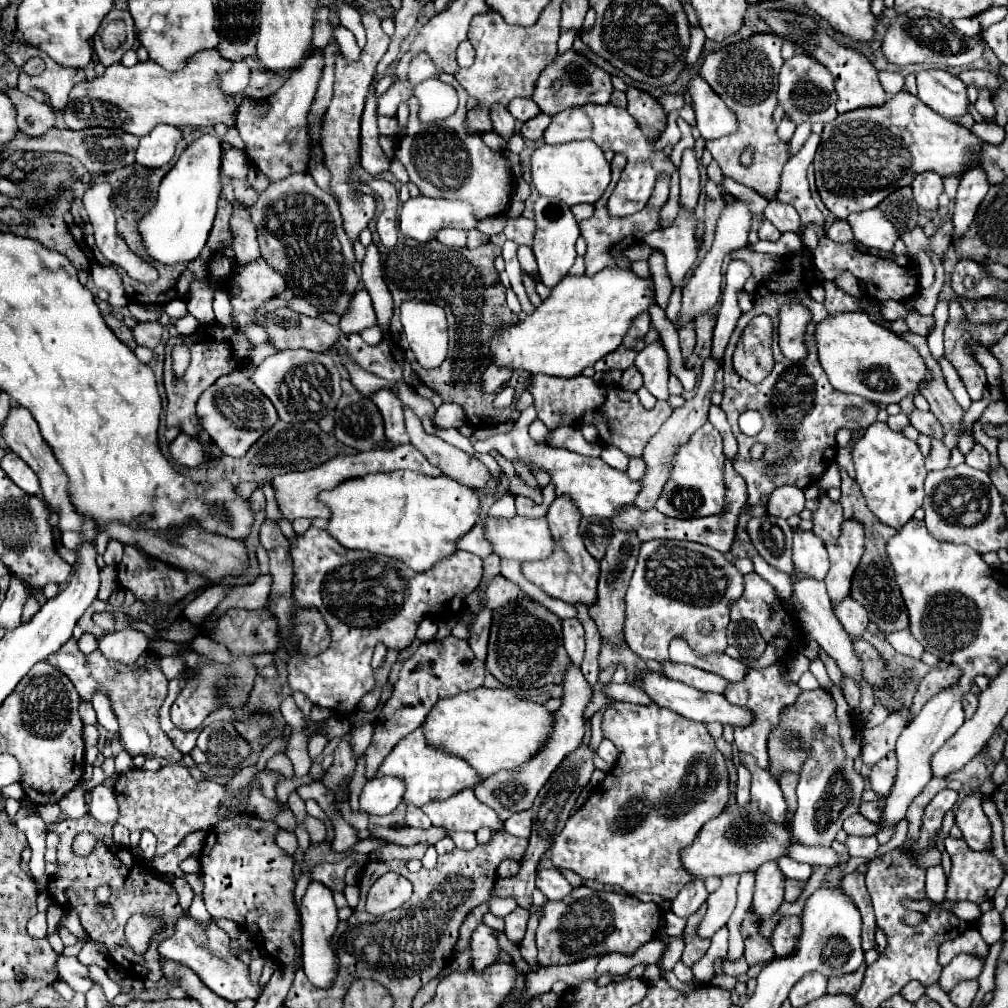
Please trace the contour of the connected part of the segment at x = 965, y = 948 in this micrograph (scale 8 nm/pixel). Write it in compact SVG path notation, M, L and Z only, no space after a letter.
M967 928L965 932L961 932L955 938L941 944L939 964L947 966L953 960L953 956L957 956L957 954L971 954L971 956L985 960L989 954L989 944L983 938L979 938L979 930Z

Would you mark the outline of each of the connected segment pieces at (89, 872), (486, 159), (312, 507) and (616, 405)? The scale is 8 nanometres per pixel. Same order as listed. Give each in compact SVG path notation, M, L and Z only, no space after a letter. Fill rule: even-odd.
M85 814L83 818L79 818L77 822L81 822L81 826L65 826L65 820L59 822L53 832L59 834L59 844L57 844L57 862L63 866L57 874L51 876L49 880L49 894L53 898L53 902L71 908L79 912L81 918L81 926L85 928L85 932L89 934L91 940L99 940L105 942L109 948L121 944L125 938L125 924L127 920L137 914L137 912L169 912L169 926L173 926L173 922L183 914L183 908L177 902L177 892L175 888L161 880L153 868L147 866L147 862L141 862L137 858L133 858L133 854L127 848L119 848L113 844L113 826L101 826L95 818L91 818L89 814ZM81 832L91 832L97 836L97 844L93 848L91 854L87 856L77 856L73 852L73 840L77 834ZM107 882L113 888L113 894L109 898L109 904L115 908L115 918L113 922L105 922L99 914L97 914L97 898L95 898L95 888L99 884Z
M441 72L437 76L439 76L439 80L451 84L459 92L459 108L453 116L445 118L443 122L423 124L417 118L419 102L417 102L417 98L411 96L407 100L409 108L411 108L409 124L407 124L405 136L399 142L397 158L403 162L403 166L409 172L411 182L421 190L423 196L469 202L473 206L473 216L477 220L483 220L487 216L499 216L511 204L515 180L507 172L507 162L501 154L493 154L479 136L467 134L467 130L465 130L465 112L467 112L465 88L455 80L455 76L449 76L445 72Z
M395 446L391 450L371 450L371 452L359 452L353 456L337 456L331 458L329 462L313 468L313 470L305 470L305 472L289 472L289 474L281 474L273 478L273 490L275 490L275 500L279 506L279 512L283 514L285 520L297 520L297 518L329 518L329 508L323 506L317 500L317 494L321 490L331 490L335 488L339 482L347 480L347 478L359 478L365 476L369 472L393 472L399 468L409 468L409 470L417 470L421 474L427 476L437 476L441 474L441 470L437 470L437 466L429 464L423 454L415 448L415 446Z
M535 374L529 386L529 392L535 398L537 418L549 428L555 430L559 426L595 426L599 432L599 440L607 446L619 448L627 458L641 458L645 444L653 434L657 434L659 426L673 414L669 402L657 402L653 410L647 410L635 392L625 390L619 384L605 384L595 378L577 376L569 380L549 378L545 374ZM577 414L601 414L599 418L579 418Z

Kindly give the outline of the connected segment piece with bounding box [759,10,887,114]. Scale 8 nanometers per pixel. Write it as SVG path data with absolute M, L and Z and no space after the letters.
M759 10L759 20L765 22L775 36L779 36L783 42L793 42L797 44L797 52L803 52L823 64L835 80L835 90L839 96L837 102L837 112L849 112L855 108L863 106L879 106L887 100L887 94L879 82L875 66L869 62L865 54L861 54L855 48L843 46L839 40L829 36L811 16L807 14L797 14L793 10Z

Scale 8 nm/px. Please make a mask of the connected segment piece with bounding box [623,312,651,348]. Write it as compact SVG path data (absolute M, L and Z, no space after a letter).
M649 312L639 314L639 316L631 322L631 326L629 326L629 330L627 330L625 338L623 338L623 346L633 348L635 338L637 338L637 336L645 336L647 330L649 330L649 326L651 326L651 316L649 316Z

